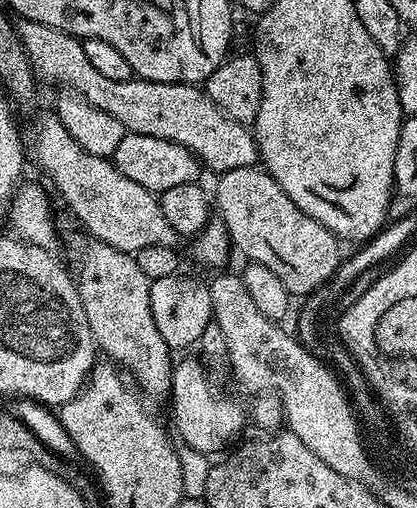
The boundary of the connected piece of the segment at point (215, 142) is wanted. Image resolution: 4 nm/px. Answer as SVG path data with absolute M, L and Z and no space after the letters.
M18 17L16 26L35 77L54 85L66 85L62 87L79 93L85 101L92 103L92 107L100 107L100 111L112 115L112 119L120 119L127 133L156 135L156 139L180 143L205 168L207 165L215 169L218 175L236 167L254 165L259 160L258 142L254 140L253 132L236 123L236 119L227 115L197 84L108 79L92 68L79 38L56 31L56 27L48 27L48 23L29 21L26 17Z

